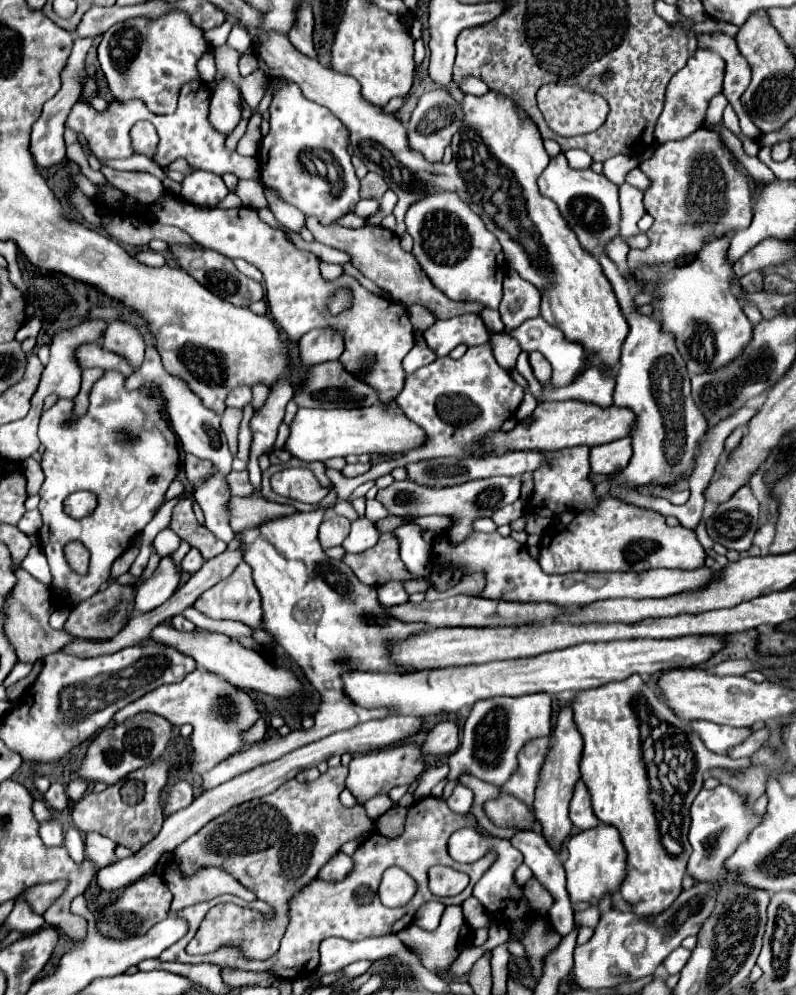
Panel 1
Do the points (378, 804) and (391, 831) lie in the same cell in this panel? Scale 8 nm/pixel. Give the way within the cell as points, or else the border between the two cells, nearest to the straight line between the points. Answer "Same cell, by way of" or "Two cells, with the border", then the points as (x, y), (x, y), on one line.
Two cells, with the border (375, 822), (384, 813), (387, 813), (394, 805)

